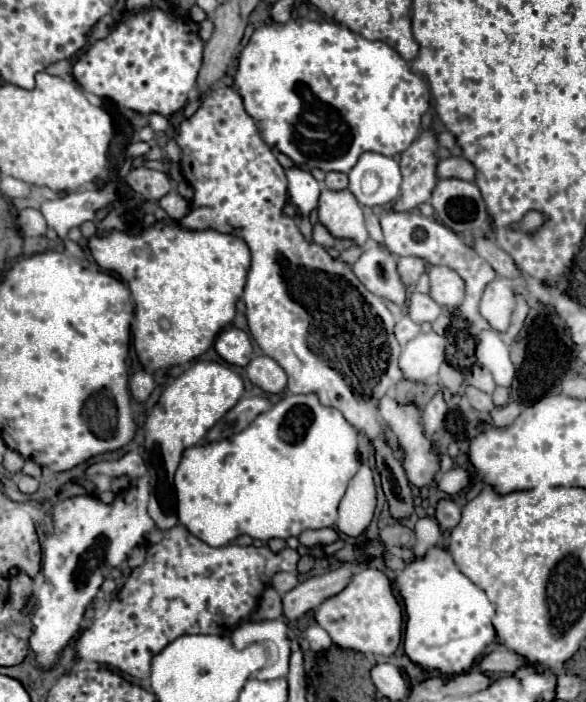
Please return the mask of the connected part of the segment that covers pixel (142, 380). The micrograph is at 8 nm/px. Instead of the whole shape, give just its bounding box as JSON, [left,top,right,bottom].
[129,370,155,402]

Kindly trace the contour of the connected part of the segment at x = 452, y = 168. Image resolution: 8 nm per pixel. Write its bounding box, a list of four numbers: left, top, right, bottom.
[437,158,475,180]

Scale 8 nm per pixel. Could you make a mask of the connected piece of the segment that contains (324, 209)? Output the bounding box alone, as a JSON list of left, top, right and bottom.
[317,190,369,246]

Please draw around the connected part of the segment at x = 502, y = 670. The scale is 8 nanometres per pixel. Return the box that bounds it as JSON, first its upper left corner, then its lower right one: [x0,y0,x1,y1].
[477,648,523,676]

